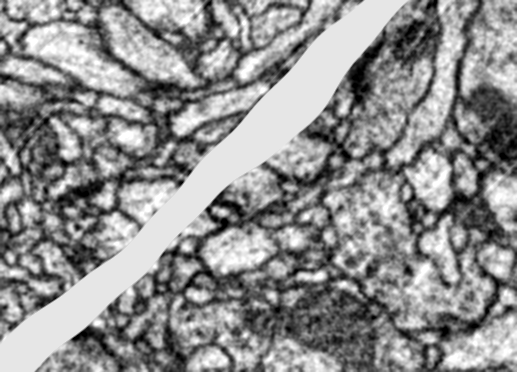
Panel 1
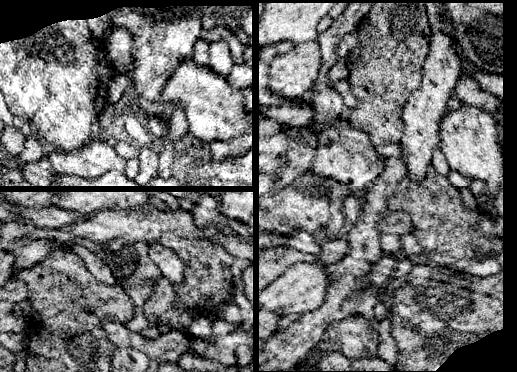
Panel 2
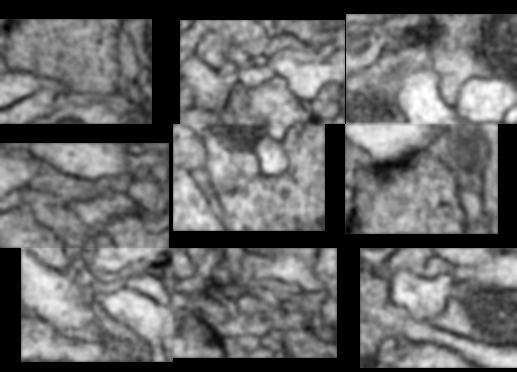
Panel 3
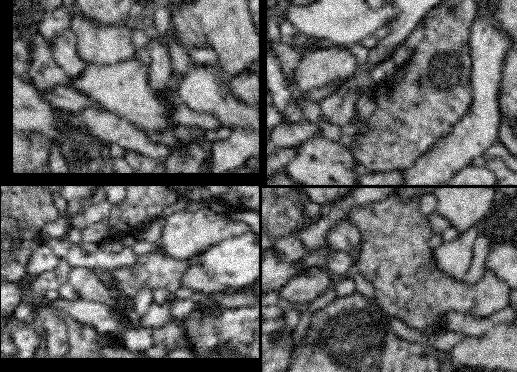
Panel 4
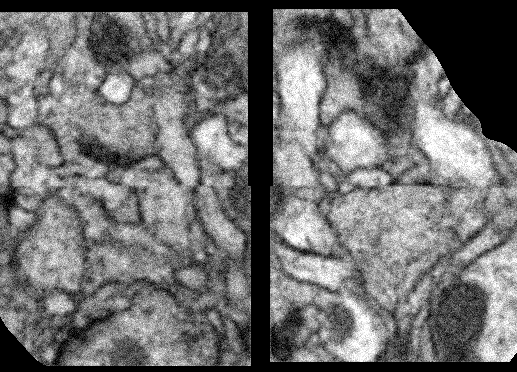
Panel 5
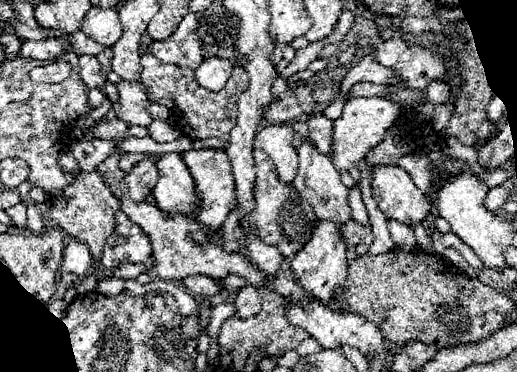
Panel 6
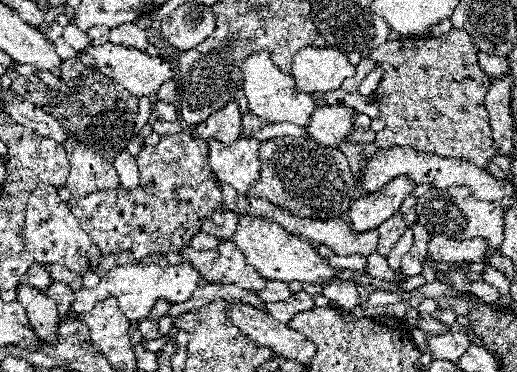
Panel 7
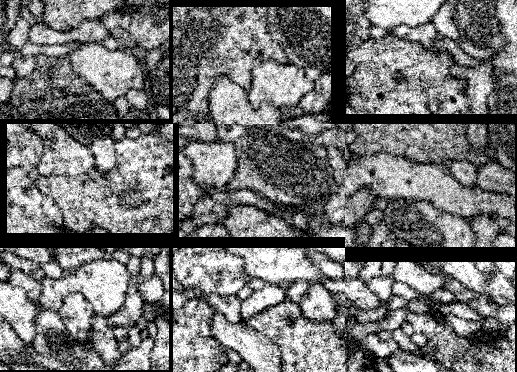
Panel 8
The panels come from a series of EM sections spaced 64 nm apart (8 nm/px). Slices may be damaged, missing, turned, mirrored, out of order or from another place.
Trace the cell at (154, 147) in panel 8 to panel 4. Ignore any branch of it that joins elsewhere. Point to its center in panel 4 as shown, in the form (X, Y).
(145, 199)

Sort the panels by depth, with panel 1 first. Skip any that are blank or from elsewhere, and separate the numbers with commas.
1, 4, 2, 6, 5, 3, 7, 8

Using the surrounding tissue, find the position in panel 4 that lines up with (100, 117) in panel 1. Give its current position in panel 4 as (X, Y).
(160, 159)

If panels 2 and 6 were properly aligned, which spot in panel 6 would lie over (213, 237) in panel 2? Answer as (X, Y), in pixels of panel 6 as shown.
(245, 117)

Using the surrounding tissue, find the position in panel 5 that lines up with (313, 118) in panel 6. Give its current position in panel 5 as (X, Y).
(235, 97)

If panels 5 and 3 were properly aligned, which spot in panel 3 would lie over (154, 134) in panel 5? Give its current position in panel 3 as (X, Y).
(366, 322)

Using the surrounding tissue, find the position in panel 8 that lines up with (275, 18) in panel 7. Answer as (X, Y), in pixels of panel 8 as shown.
(232, 29)

